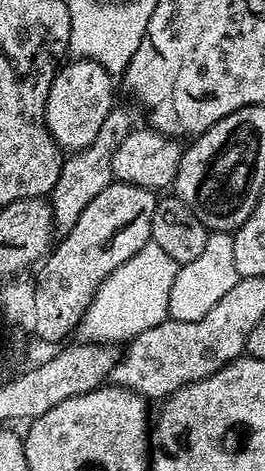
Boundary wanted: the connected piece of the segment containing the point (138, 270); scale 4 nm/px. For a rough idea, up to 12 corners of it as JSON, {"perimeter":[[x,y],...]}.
{"perimeter":[[158,244],[99,286],[76,335],[132,340],[169,319],[178,267]]}

